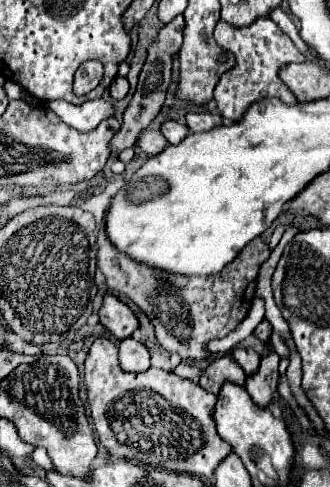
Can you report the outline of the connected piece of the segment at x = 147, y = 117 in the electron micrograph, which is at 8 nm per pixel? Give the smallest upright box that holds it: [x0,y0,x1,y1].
[112,16,184,152]

